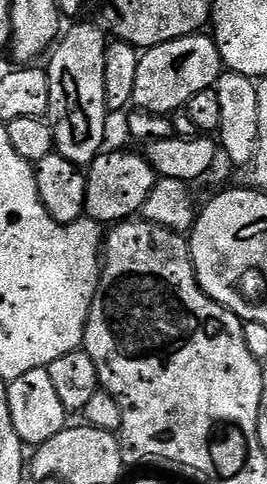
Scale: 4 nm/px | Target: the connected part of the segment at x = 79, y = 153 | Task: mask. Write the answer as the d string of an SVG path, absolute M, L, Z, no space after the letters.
M76 25L69 33L67 30L51 50L46 64L50 79L50 107L46 120L56 140L55 152L81 167L91 165L100 154L109 113L106 103L106 51L109 38L105 30L97 25Z

